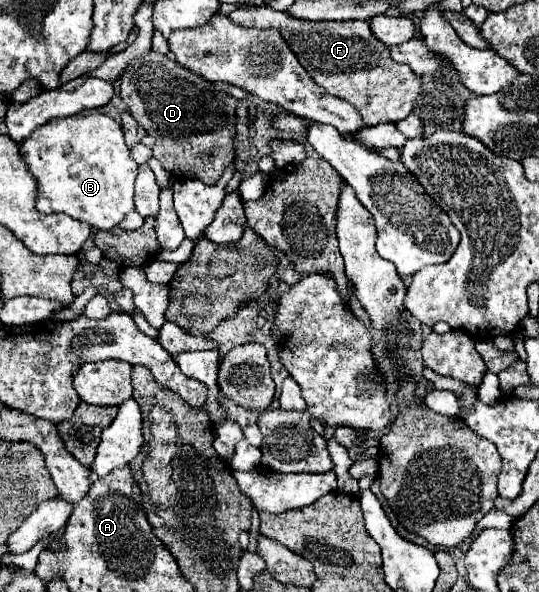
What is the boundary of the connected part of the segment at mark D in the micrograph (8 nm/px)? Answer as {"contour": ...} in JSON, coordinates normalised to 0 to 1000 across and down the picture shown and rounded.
{"contour":[[[278,84],[271,95],[245,101],[223,125],[223,166],[234,172],[237,189],[249,203],[289,233],[282,250],[286,267],[308,284],[323,301],[367,301],[378,311],[397,311],[412,287],[419,287],[438,267],[438,176],[442,169],[419,155],[401,155],[393,139],[375,128],[330,111],[330,105],[312,101],[304,91]]]}

